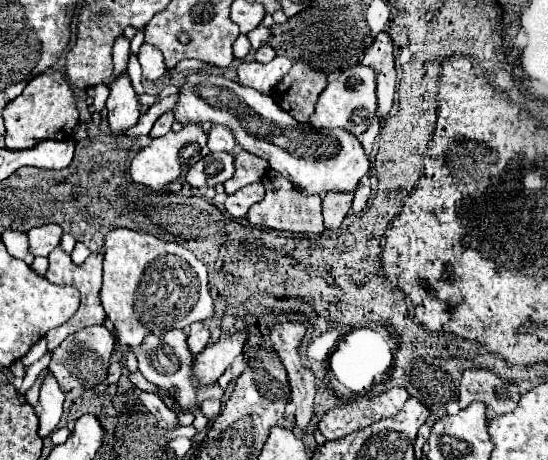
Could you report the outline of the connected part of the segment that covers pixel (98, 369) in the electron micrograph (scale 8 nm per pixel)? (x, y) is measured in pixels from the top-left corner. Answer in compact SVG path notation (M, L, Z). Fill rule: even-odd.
M94 325L86 327L70 337L66 337L54 351L52 351L52 361L50 361L50 371L60 383L62 391L72 391L72 389L92 389L100 383L104 383L108 367L110 367L110 357L114 351L114 335L108 331L104 325Z

